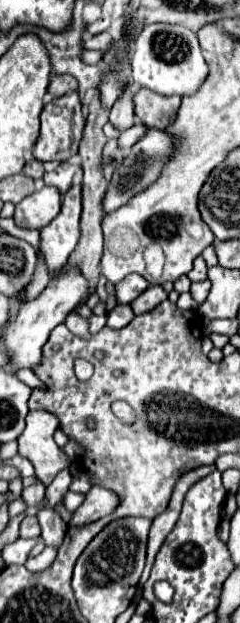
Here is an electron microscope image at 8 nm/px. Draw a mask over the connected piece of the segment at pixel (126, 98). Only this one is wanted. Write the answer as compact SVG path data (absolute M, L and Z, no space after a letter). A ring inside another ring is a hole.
M125 87L121 99L111 109L109 121L113 123L113 127L119 133L123 133L123 131L127 131L129 127L135 125L135 111L133 111L133 101L131 101L131 89L129 87Z

